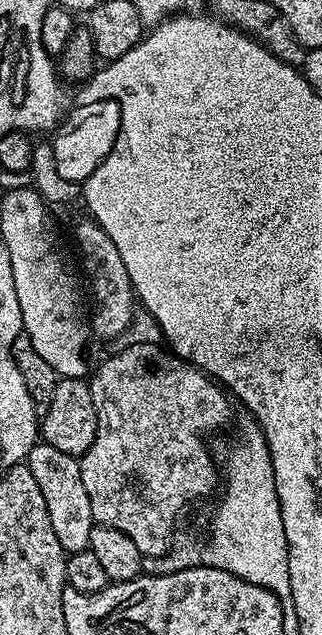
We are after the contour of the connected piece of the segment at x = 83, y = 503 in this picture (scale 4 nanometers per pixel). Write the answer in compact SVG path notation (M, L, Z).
M38 441L31 448L27 465L31 476L39 483L39 492L43 492L43 501L47 504L47 516L51 516L51 528L55 528L55 537L69 554L89 549L91 532L94 528L91 499L87 497L87 488L83 484L83 472L78 459L51 448L51 444Z

